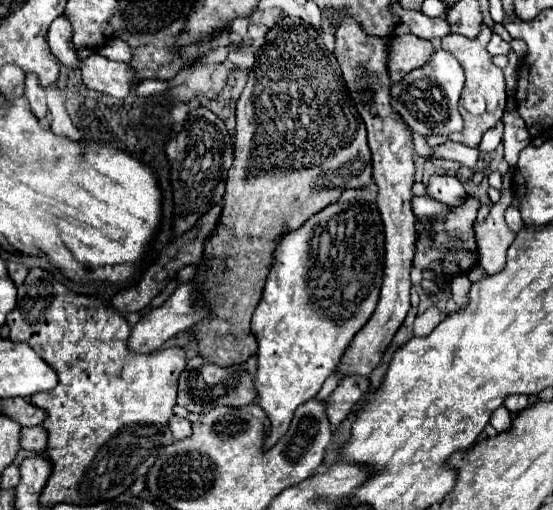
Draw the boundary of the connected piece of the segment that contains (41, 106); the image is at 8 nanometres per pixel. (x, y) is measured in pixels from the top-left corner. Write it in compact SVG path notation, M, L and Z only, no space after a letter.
M32 72L26 74L26 92L24 92L24 96L28 98L36 118L42 120L46 116L46 110L48 110L46 94L44 94L44 88L38 84L38 76L34 76Z

